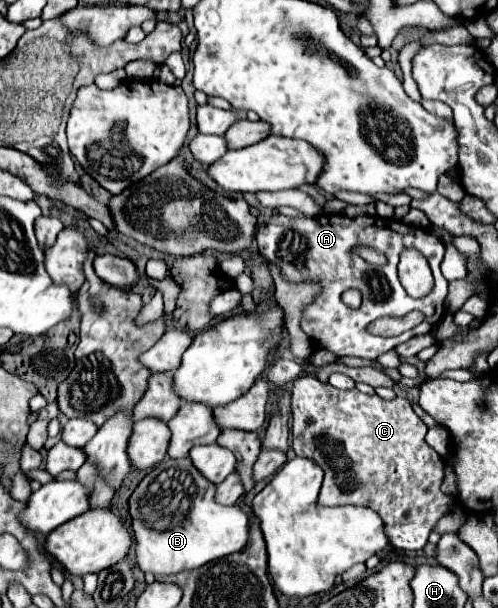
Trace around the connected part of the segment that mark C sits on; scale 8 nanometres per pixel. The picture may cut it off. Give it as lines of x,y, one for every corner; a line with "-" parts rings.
300,375
292,383
292,447
298,457
308,457
324,469
320,503
324,505
362,505
374,509
386,527
386,535
396,549
424,549
428,535
452,505
450,495
442,493
444,459
424,441
428,427
412,411
404,397
384,401
358,389
342,391
318,381
314,375

